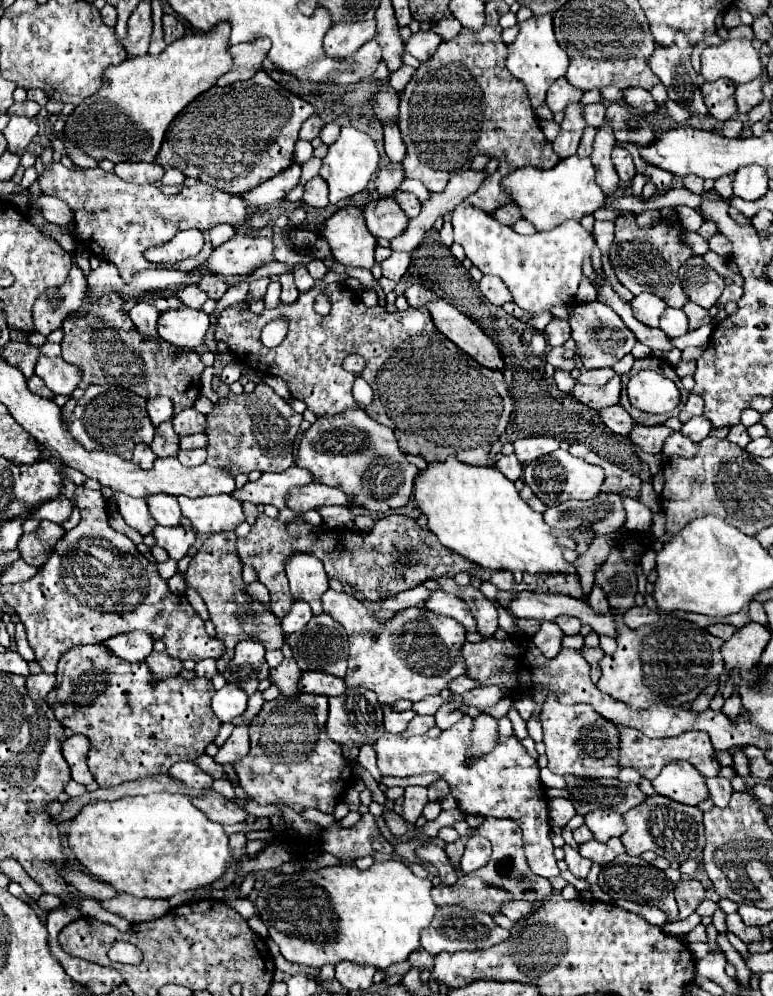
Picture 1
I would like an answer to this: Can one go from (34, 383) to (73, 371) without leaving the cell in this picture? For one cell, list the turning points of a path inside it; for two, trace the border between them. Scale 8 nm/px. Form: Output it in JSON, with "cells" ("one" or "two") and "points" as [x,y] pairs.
{"cells":"two","points":[[34,375],[43,380],[45,386],[56,395]]}

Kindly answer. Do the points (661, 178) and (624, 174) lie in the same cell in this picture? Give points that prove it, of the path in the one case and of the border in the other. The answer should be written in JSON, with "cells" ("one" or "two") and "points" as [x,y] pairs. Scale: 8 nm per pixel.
{"cells":"two","points":[[616,146],[623,146],[624,148],[629,150],[629,152],[631,152],[637,174]]}

